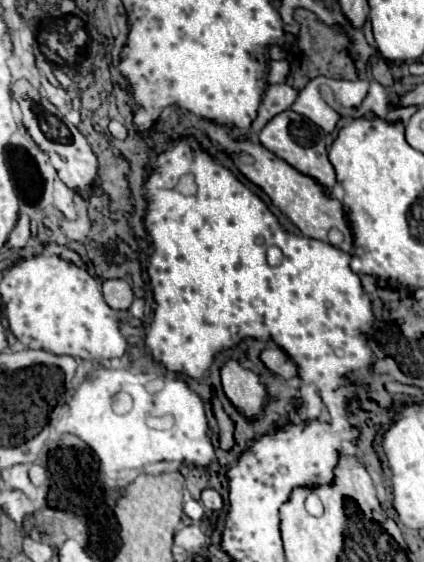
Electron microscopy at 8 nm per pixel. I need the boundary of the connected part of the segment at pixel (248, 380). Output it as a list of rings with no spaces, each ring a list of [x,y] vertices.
[[[228,360],[222,370],[222,386],[226,396],[230,398],[230,402],[242,410],[250,420],[258,418],[262,412],[262,406],[266,402],[266,388],[260,382],[260,378],[250,372],[244,370],[238,362]]]

